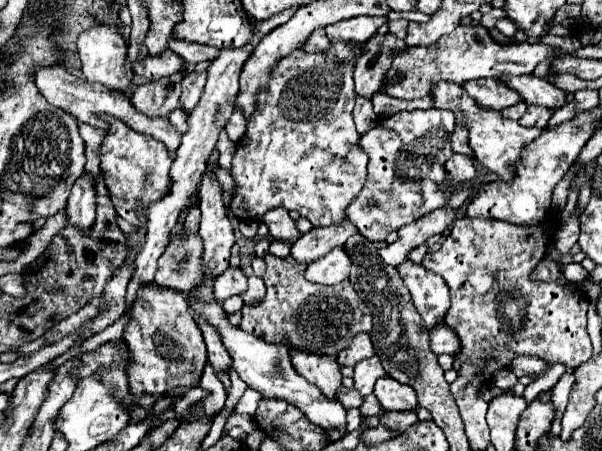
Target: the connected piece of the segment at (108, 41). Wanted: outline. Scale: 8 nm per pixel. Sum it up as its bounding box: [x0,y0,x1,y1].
[77,23,133,91]

